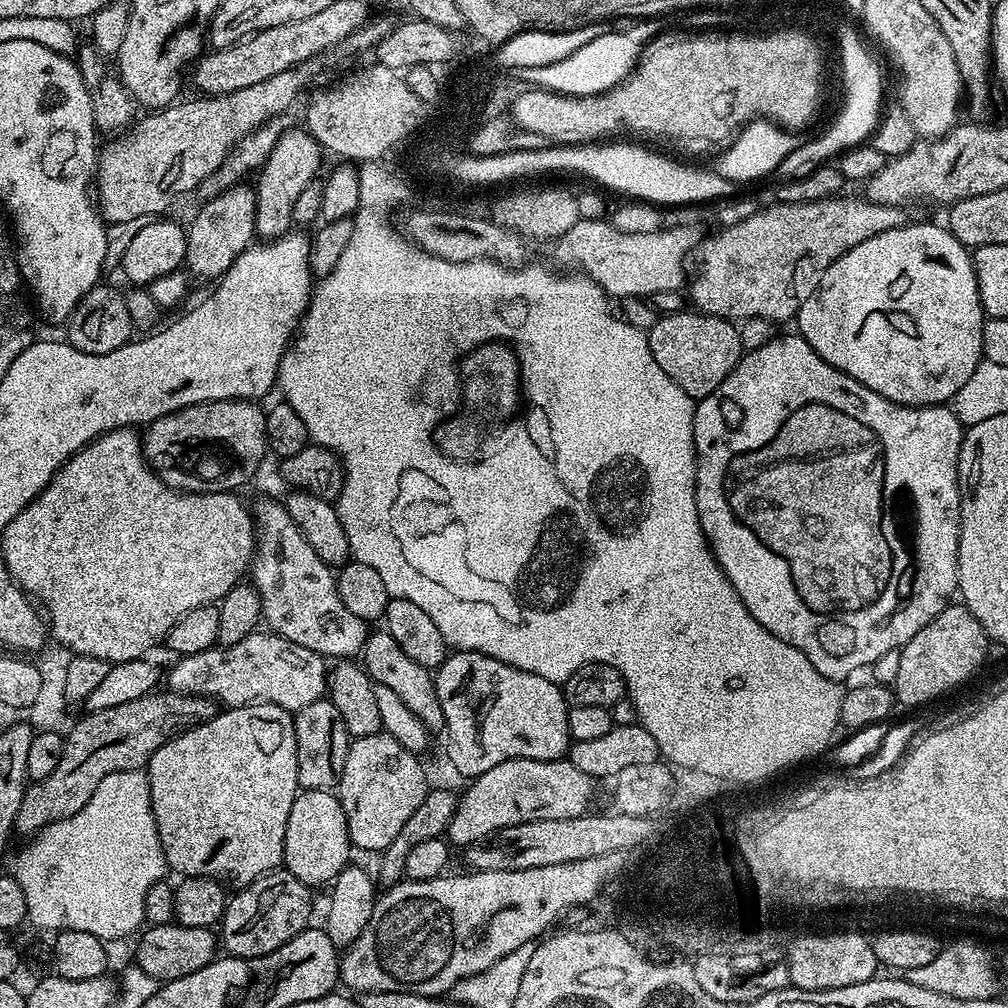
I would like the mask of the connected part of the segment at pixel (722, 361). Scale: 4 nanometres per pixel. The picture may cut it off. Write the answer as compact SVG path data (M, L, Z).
M699 310L692 312L672 312L669 316L661 315L654 322L654 326L647 329L648 345L650 354L654 354L654 362L686 390L686 394L691 396L693 401L699 402L704 397L709 396L734 370L734 366L740 361L742 349L740 346L740 330L733 321L723 316L705 316Z

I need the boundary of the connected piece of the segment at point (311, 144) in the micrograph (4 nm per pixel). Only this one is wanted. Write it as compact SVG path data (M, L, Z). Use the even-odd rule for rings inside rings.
M304 126L281 131L277 140L277 145L270 151L270 156L264 166L259 169L258 175L255 177L254 191L256 193L256 236L263 238L265 241L277 240L280 236L284 236L293 227L292 215L294 214L294 201L298 199L298 194L302 194L302 190L306 190L306 186L310 186L310 182L317 179L320 168L320 154L322 155L322 147Z

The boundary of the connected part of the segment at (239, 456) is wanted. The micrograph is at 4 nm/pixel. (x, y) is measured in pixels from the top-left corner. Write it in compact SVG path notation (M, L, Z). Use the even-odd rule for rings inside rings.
M215 400L158 418L142 432L144 458L162 482L181 492L231 492L256 476L269 451L265 409L251 400Z

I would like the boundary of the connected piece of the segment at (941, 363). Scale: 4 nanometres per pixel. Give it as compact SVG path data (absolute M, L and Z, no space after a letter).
M909 222L886 230L882 234L874 234L874 238L866 238L866 242L858 242L854 250L842 254L842 258L835 260L825 270L815 293L804 300L798 313L798 321L800 320L798 332L806 342L810 342L810 346L826 363L842 370L850 378L862 382L862 386L882 394L884 398L895 404L909 404L912 408L922 408L925 404L947 405L955 401L958 390L966 386L970 374L974 374L976 367L982 363L984 354L982 334L985 319L986 313L984 303L980 300L973 253L965 248L964 244L952 232L949 232L943 223L915 224L915 222Z

